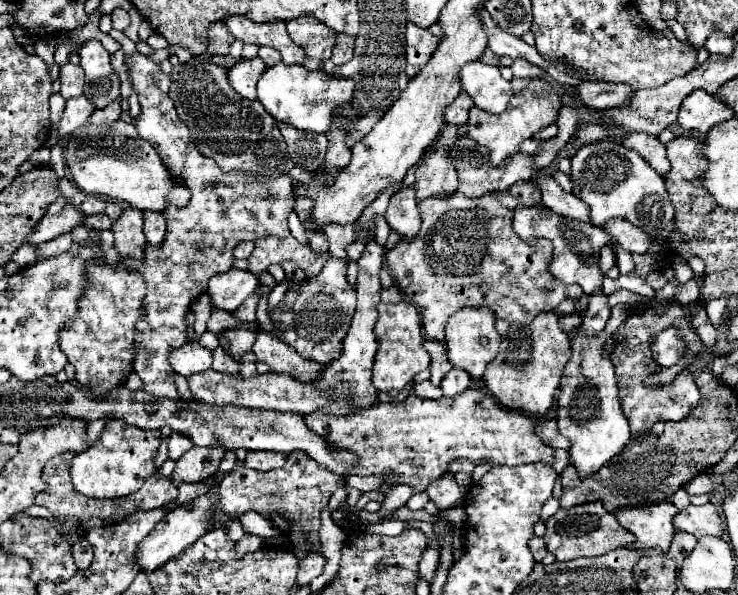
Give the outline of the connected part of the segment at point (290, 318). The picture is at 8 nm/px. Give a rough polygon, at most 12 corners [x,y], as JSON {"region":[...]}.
{"region":[[329,258],[275,336],[307,360],[341,354],[355,314],[347,263]]}

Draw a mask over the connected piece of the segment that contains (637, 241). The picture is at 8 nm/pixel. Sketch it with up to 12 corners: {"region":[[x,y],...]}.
{"region":[[621,220],[603,226],[631,254],[647,254],[655,242]]}

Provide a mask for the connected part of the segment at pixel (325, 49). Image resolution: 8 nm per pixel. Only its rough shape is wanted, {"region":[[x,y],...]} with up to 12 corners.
{"region":[[307,14],[287,32],[317,60],[331,58],[337,32]]}

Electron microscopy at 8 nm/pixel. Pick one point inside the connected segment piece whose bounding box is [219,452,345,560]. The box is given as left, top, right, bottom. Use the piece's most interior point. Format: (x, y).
(292, 498)

